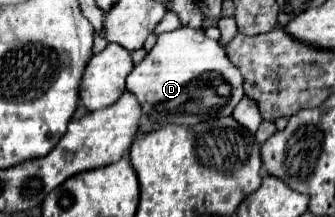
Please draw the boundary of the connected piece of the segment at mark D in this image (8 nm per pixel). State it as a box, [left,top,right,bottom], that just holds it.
[126,26,244,134]

